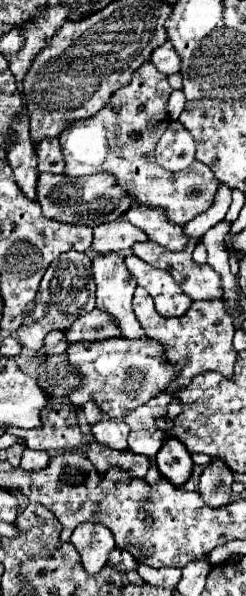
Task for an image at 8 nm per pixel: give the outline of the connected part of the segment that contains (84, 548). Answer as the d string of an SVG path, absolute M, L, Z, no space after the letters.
M97 523L77 525L71 535L71 543L81 555L83 569L89 575L98 573L107 563L109 553L115 549L111 531L107 531L107 527L97 525Z

